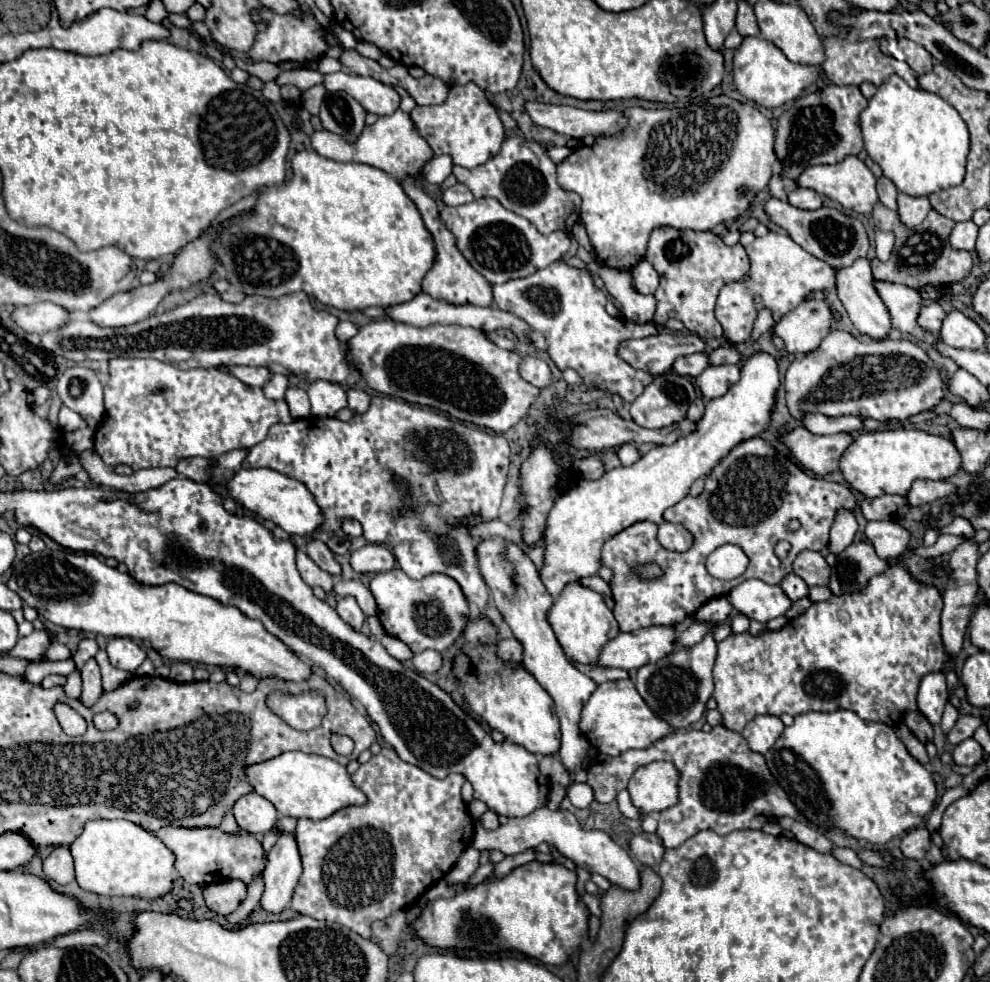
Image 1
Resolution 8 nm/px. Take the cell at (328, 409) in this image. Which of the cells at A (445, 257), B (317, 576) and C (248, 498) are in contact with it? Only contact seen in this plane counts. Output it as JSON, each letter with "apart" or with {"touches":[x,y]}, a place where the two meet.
{"A":"apart","B":"apart","C":"apart"}

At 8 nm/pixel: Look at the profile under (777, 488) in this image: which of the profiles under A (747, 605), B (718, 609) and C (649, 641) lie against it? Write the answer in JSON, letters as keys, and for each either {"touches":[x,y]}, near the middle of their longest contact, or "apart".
{"A":{"touches":[755,578]},"B":{"touches":[707,601]},"C":{"touches":[647,626]}}

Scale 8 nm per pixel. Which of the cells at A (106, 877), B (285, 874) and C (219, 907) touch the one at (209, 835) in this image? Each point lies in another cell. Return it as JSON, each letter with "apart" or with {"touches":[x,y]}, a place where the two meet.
{"A":{"touches":[170,851]},"B":{"touches":[265,864]},"C":{"touches":[226,880]}}

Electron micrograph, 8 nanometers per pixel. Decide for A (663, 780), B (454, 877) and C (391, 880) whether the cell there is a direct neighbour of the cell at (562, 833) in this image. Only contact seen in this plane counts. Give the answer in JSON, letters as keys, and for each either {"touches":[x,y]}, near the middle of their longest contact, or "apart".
{"A":"apart","B":{"touches":[476,848]},"C":{"touches":[473,833]}}

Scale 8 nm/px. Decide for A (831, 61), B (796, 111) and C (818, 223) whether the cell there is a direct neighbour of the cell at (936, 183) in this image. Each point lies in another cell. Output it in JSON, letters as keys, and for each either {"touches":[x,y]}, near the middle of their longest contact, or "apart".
{"A":{"touches":[901,78]},"B":{"touches":[859,125]},"C":"apart"}

